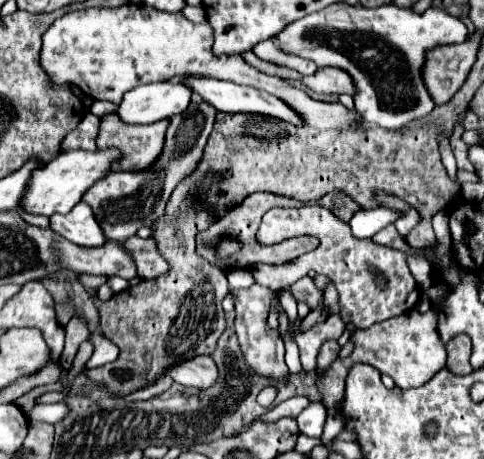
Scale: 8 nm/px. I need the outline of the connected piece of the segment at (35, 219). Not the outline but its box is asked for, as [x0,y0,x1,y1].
[17,208,49,228]

